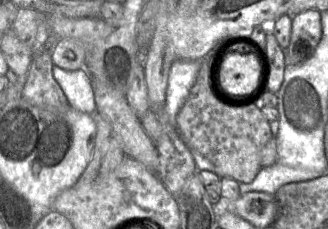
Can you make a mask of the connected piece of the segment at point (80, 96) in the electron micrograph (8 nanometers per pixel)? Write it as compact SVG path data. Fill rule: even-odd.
M53 65L52 74L72 108L88 114L96 110L91 78L84 68L69 71Z

